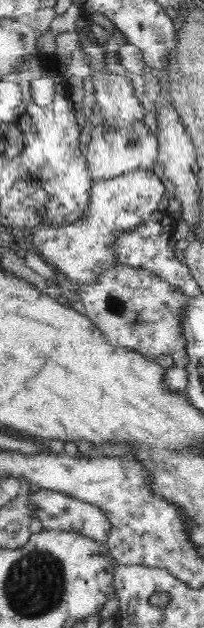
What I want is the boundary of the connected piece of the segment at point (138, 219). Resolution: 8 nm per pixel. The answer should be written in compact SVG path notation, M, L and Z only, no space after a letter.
M136 170L110 179L94 180L88 192L88 205L71 222L52 224L48 220L33 225L30 239L36 252L56 273L62 273L79 287L96 283L117 261L116 239L140 227L164 200L164 183L147 170Z

